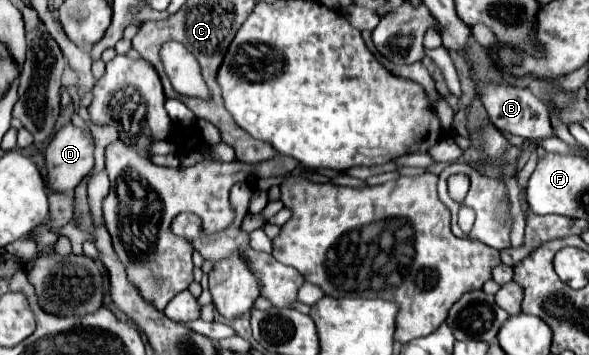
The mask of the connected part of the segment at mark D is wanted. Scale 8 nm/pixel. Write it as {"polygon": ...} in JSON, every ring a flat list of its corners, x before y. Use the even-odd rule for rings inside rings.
{"polygon":[[67,124,43,150,47,186,73,192,85,174,93,168,93,140,81,128]]}

